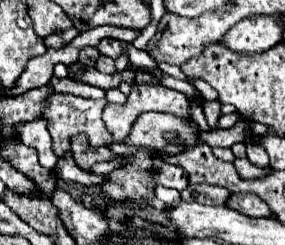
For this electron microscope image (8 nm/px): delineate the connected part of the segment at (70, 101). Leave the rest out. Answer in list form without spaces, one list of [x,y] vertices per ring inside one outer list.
[[[53,93],[51,101],[47,105],[47,121],[49,121],[49,133],[53,137],[53,151],[57,157],[61,157],[63,153],[71,151],[69,147],[69,137],[73,137],[75,133],[87,133],[89,141],[93,147],[99,145],[107,145],[107,143],[115,143],[115,137],[111,135],[111,131],[105,127],[103,123],[103,109],[107,107],[107,99],[85,99],[85,97],[77,97],[77,95],[69,95],[69,93]]]

